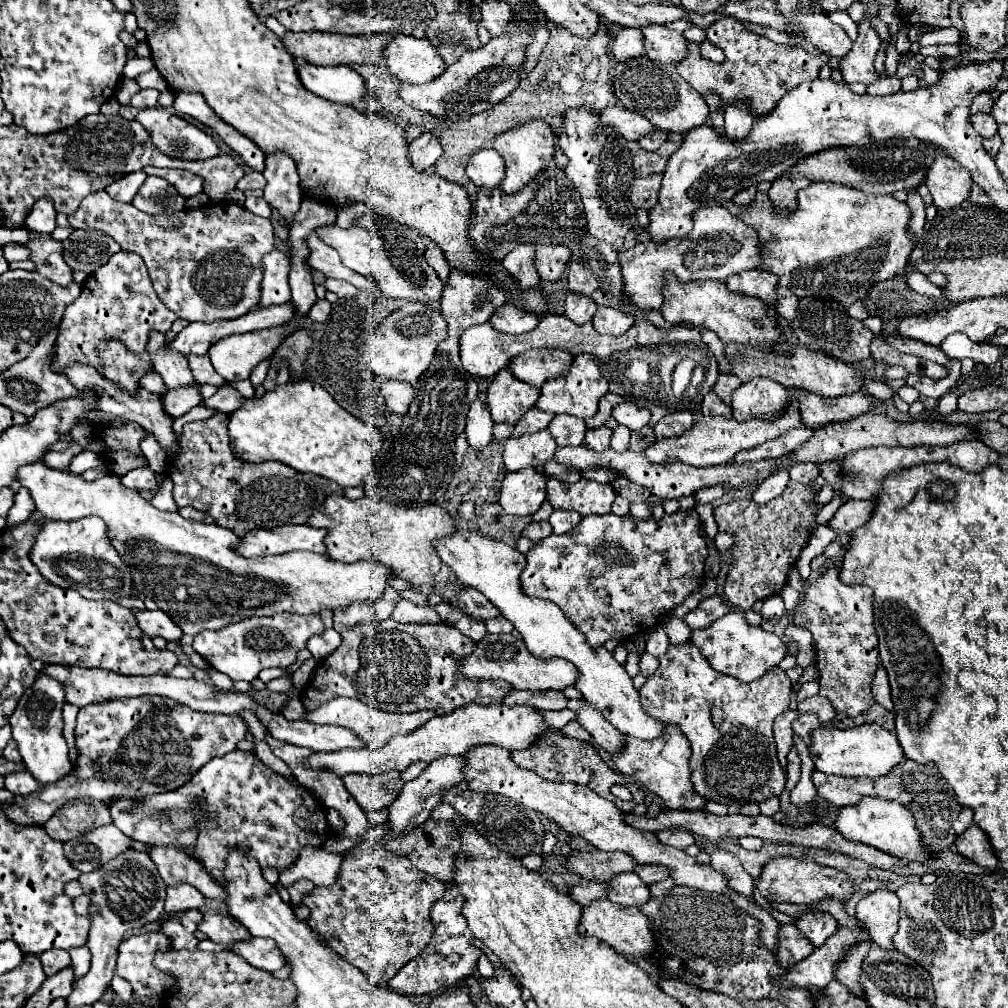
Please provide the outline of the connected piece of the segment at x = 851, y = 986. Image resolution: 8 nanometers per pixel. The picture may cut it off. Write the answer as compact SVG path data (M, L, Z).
M866 942L858 944L858 946L850 948L848 954L844 956L844 960L838 962L838 966L836 966L836 980L840 980L856 996L864 996L862 988L860 988L860 970L862 970L862 960L868 950L870 950L870 944L866 944Z

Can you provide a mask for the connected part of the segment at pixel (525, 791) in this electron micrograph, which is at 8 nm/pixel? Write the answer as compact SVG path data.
M490 744L476 746L476 748L470 748L462 758L464 758L464 780L468 782L468 788L472 792L480 790L480 792L508 796L510 800L522 804L524 808L544 814L550 822L554 822L568 836L582 838L598 850L604 850L604 852L620 850L620 852L630 854L636 864L664 866L664 868L668 868L670 878L674 878L674 882L678 886L690 886L690 888L698 888L704 892L718 892L718 894L730 896L732 902L738 904L738 908L742 908L744 912L748 912L748 916L752 916L760 922L762 946L768 948L772 954L778 952L780 922L774 920L772 914L764 906L760 906L754 898L748 898L748 896L732 890L728 886L728 880L720 872L710 868L710 864L698 862L694 856L688 856L684 850L676 850L672 846L660 844L660 840L656 838L654 832L644 832L644 830L638 830L638 828L632 828L630 824L626 824L622 810L618 810L614 806L614 802L592 792L588 786L580 786L580 784L572 784L572 782L568 782L568 784L548 782L548 780L540 778L536 772L516 766L510 752L500 746L490 746Z

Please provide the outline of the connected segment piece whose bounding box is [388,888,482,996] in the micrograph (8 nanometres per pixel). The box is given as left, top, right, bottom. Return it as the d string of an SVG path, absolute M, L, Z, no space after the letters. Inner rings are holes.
M448 888L446 894L432 906L432 912L430 912L432 922L434 922L432 942L428 948L424 948L424 952L420 956L416 956L404 968L400 968L400 972L388 984L392 990L406 994L406 996L422 996L422 994L446 990L446 988L462 982L464 978L472 976L482 950L470 944L472 934L468 932L466 918L460 912L462 904L464 904L464 898L460 896L458 888Z

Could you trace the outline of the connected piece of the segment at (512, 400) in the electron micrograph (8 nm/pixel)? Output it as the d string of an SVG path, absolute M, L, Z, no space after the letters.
M505 367L494 376L486 392L486 404L492 412L494 422L516 424L524 412L528 412L540 396L540 388L528 386L516 380L510 369Z

